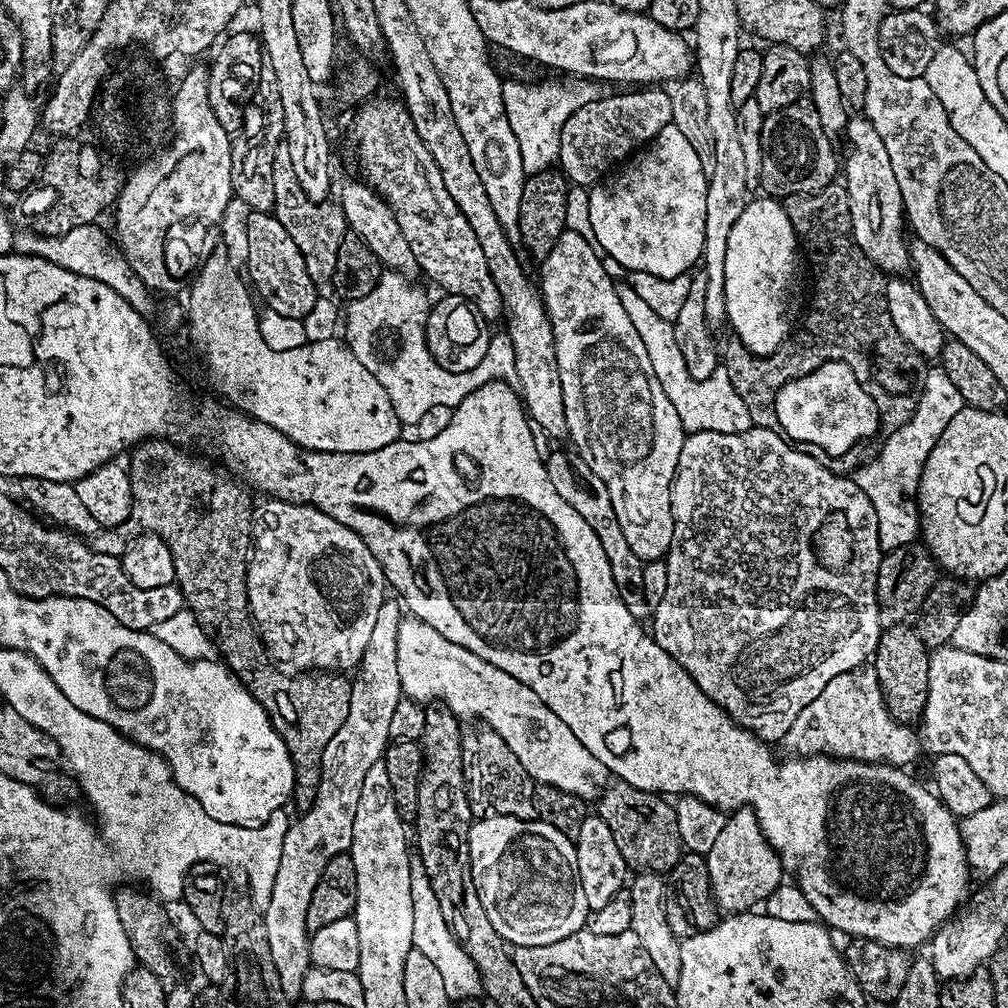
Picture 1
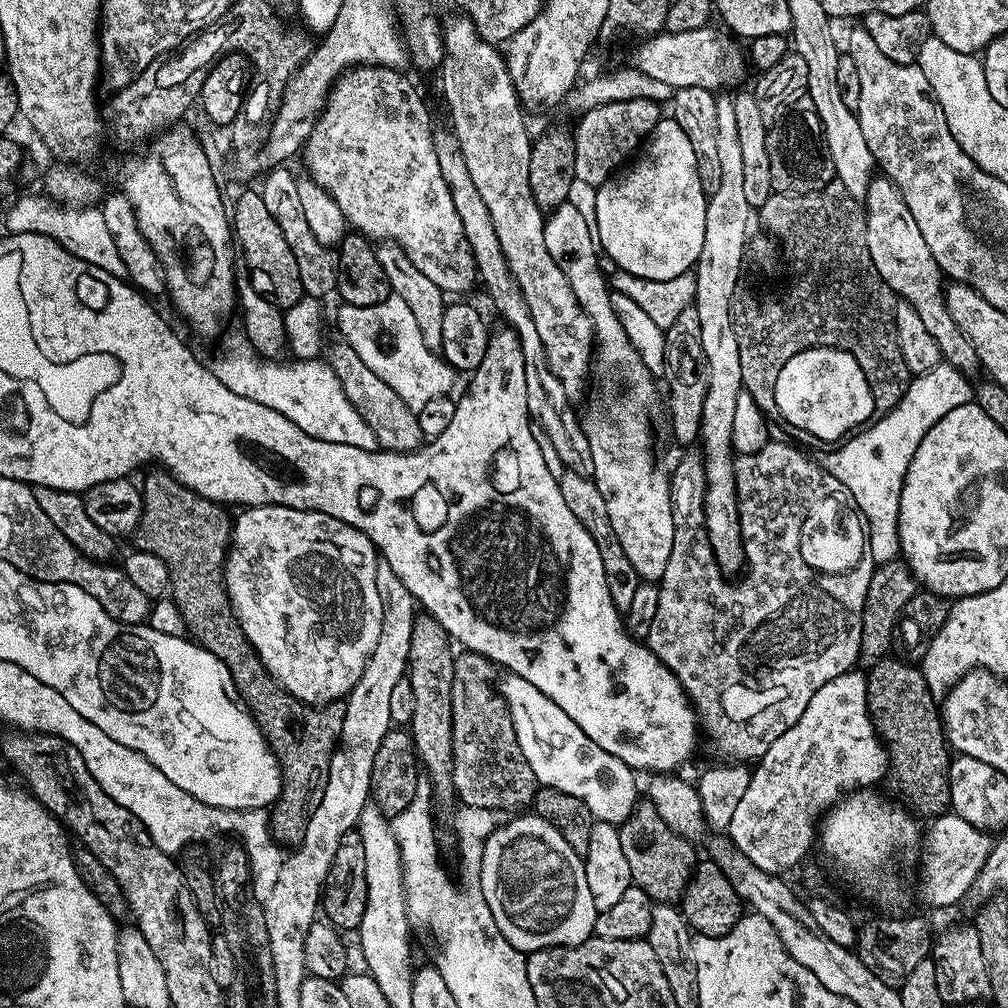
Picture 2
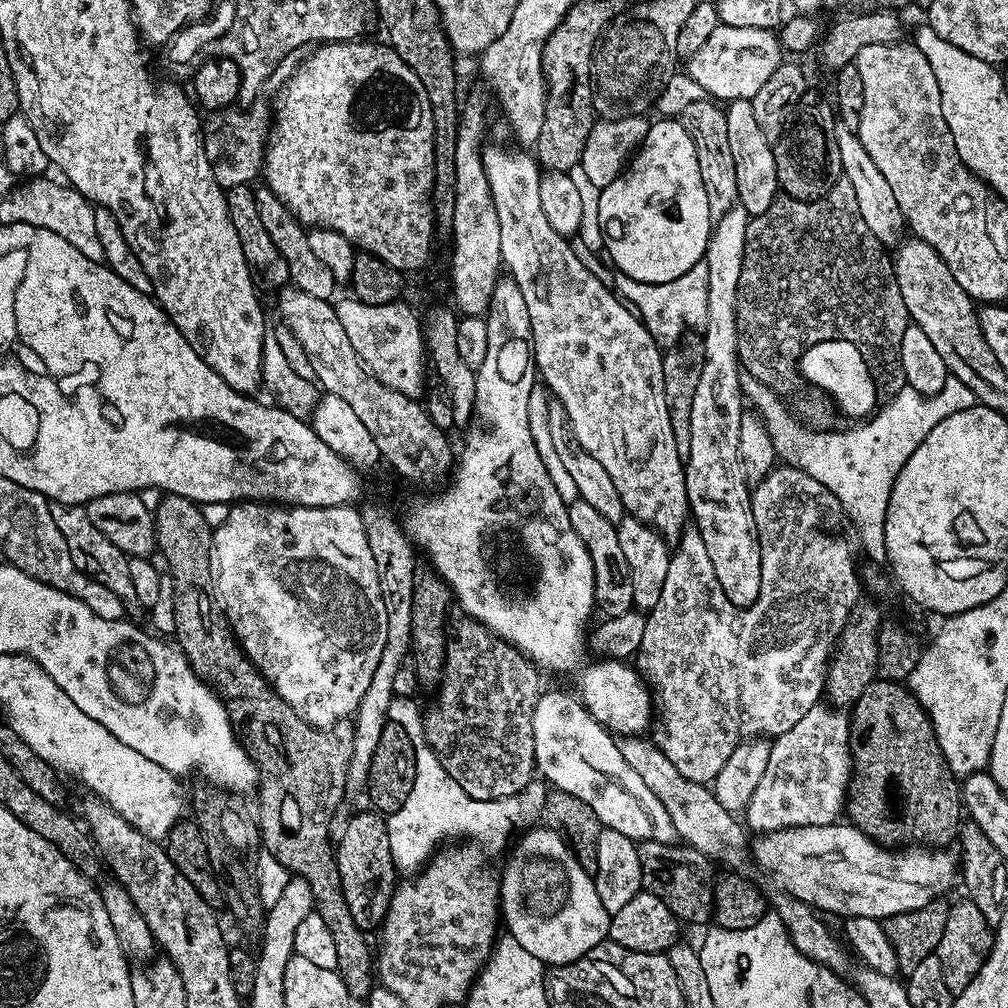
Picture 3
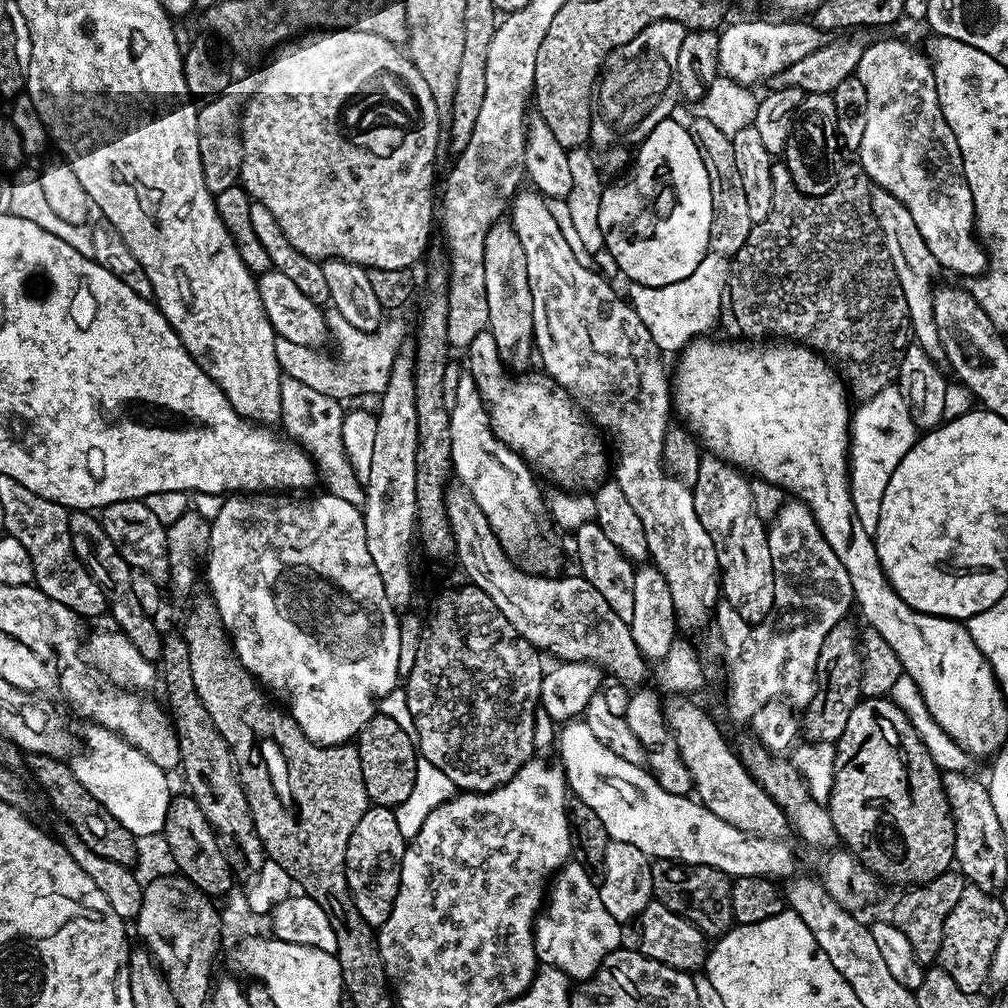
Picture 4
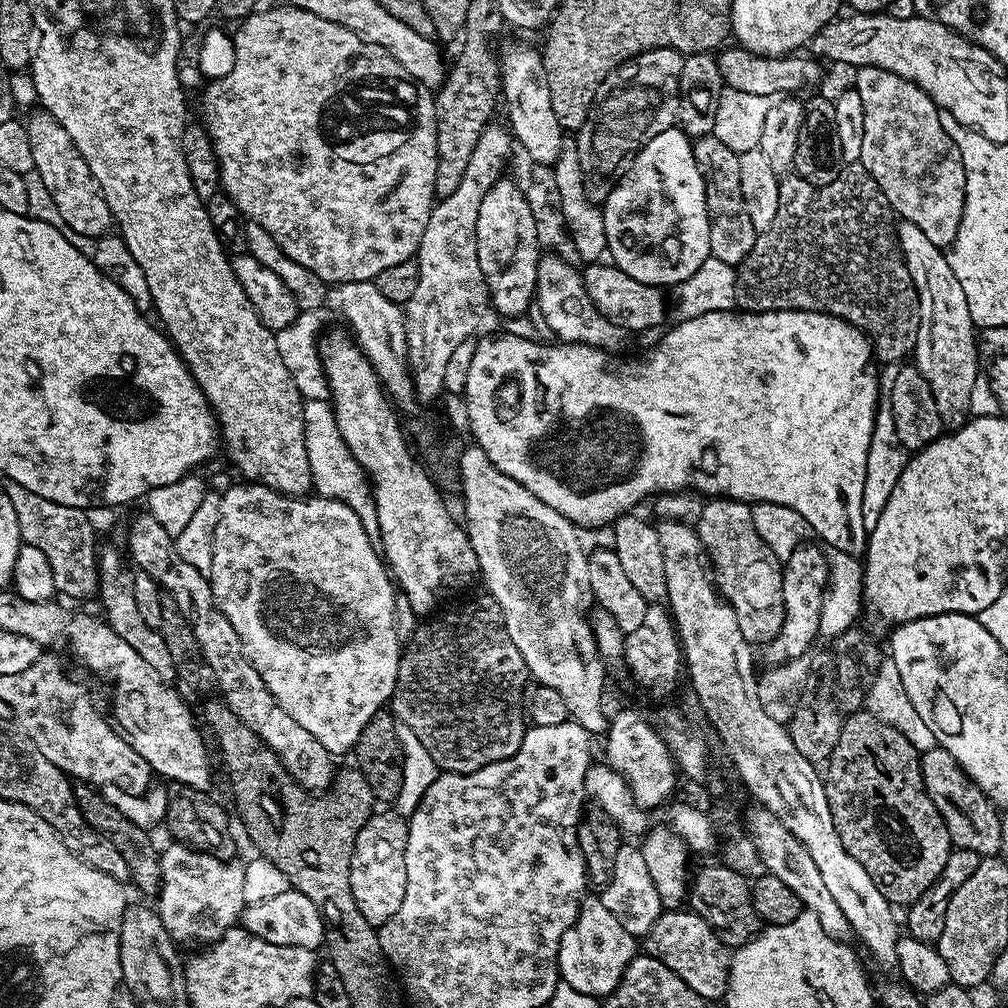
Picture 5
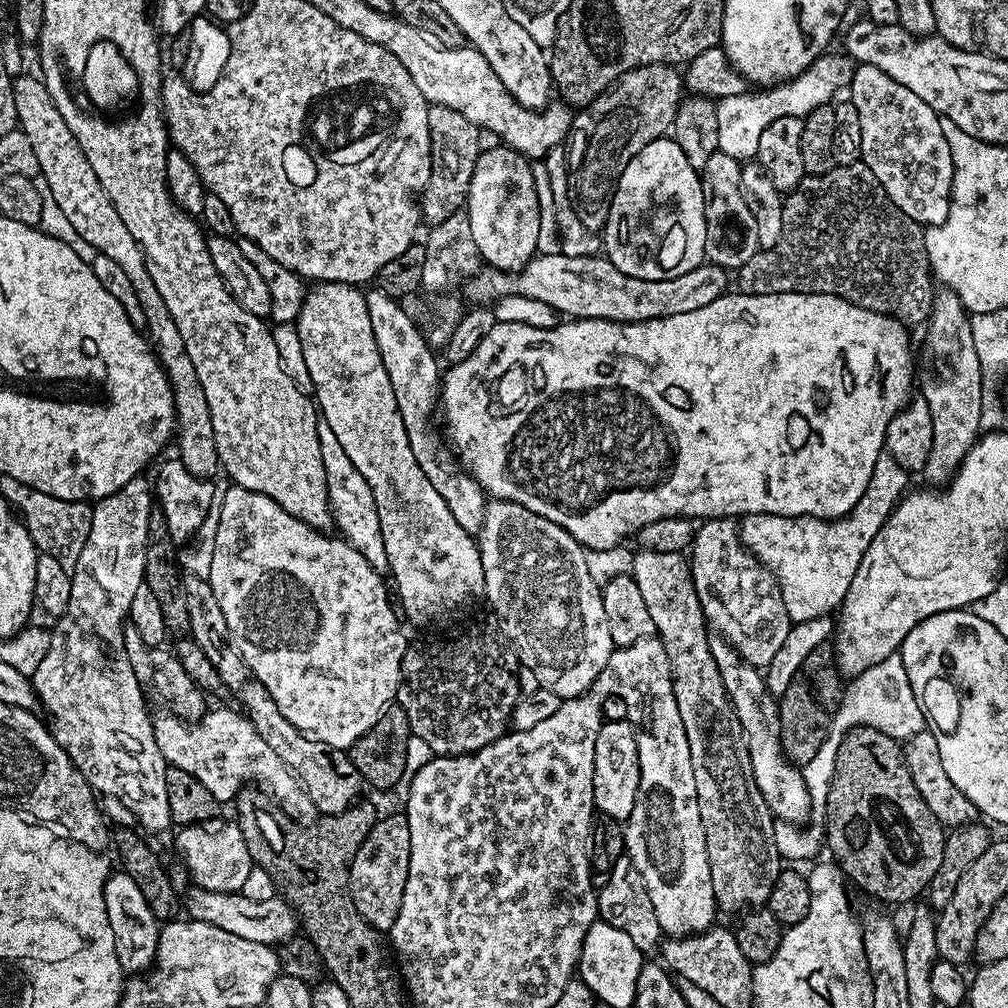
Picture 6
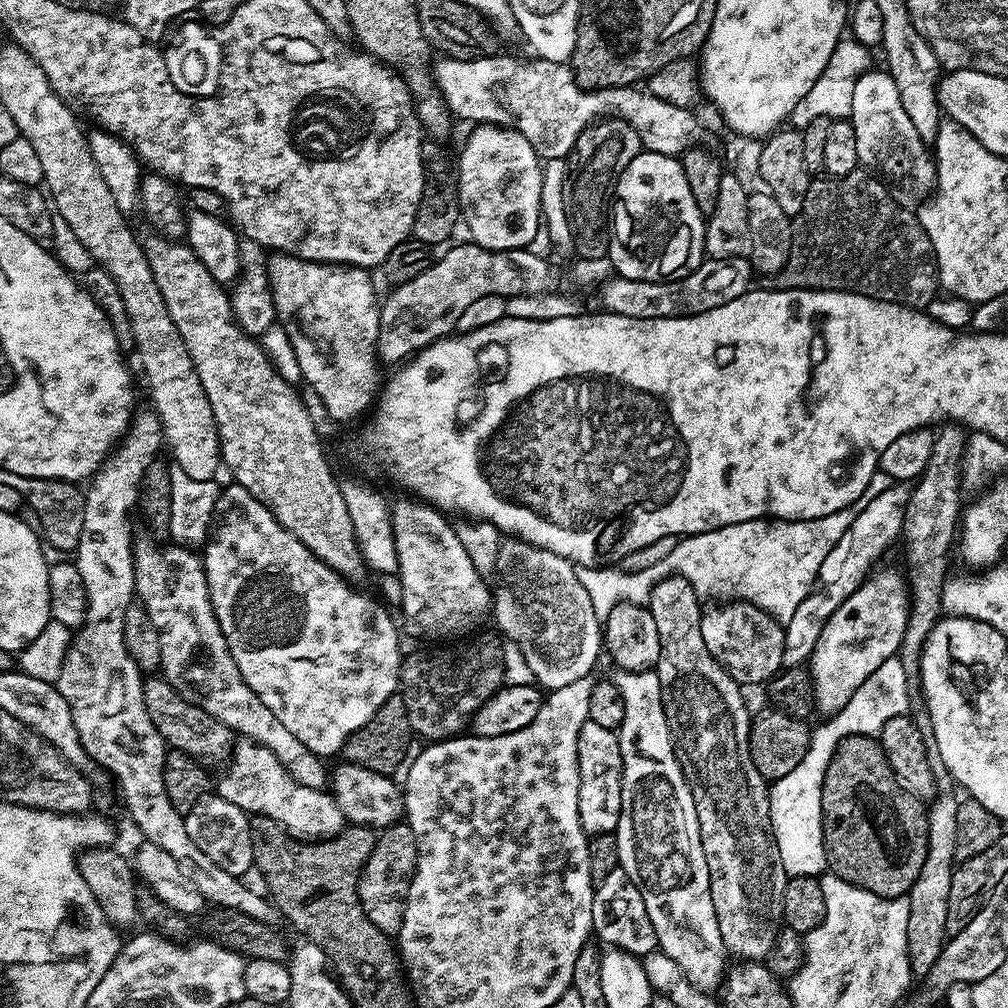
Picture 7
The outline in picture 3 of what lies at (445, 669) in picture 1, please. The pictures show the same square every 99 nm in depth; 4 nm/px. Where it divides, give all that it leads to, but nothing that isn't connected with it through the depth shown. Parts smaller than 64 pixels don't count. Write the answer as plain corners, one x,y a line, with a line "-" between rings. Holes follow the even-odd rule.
544,690
534,706
534,754
539,775
553,789
582,798
598,814
604,828
618,830
618,834
626,834
626,838
637,842
677,843
674,822
670,822
666,806
658,802
654,790
622,758
617,737
572,696

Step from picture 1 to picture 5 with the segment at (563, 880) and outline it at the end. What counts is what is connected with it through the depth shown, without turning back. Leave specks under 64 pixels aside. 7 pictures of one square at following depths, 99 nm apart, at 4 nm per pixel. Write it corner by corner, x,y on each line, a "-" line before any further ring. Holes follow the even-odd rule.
585,898
580,901
580,912
560,939
560,948
556,952
561,981
587,996
606,997
620,985
626,966
638,955
636,944
637,937
623,928
622,922
606,910
600,899

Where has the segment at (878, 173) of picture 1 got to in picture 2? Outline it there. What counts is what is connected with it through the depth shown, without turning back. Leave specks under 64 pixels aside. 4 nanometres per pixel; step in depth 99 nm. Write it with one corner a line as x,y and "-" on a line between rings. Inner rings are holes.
883,174
877,175
870,182
864,221
866,246
870,250
870,258
878,274
903,303
914,306
914,311
921,316
926,330
930,330
934,342
938,342
943,363
954,366
966,377
975,377
975,372
979,373
982,365
970,338
966,338
958,322
950,318
950,310
944,301
946,284
942,279
938,262
934,262
934,254
930,254
930,246
926,246
926,238
922,238
922,230
918,230
918,222
914,222
914,214
910,214
910,206
906,206
902,194

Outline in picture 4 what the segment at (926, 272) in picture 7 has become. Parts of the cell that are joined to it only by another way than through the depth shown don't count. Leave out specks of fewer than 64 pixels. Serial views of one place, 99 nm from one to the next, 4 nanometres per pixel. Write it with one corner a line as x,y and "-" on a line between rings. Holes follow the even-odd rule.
782,162
773,163
772,181
774,182
774,206
770,206
770,214
766,214
766,218
762,222
752,225
750,238
746,238
742,250
738,250
730,260
731,272
728,275
726,300
730,308
732,304
732,316
736,319
737,326
748,335
745,336
748,338
787,338
792,342
806,344
809,348
817,349
829,357
846,356
858,369
876,376
876,382
874,382
876,388
895,385
900,374
900,363
904,357
904,351
908,349
909,343
913,339
912,323
910,322
910,310
906,306
906,294
902,294
902,282
898,282
894,262
890,262
890,254
884,245
882,230
874,218
872,209
874,185
872,181
856,162
849,163
840,171
838,186
834,186
834,190
830,190
830,194
825,196
802,194
798,190
798,186
794,186
794,178
790,178
790,170

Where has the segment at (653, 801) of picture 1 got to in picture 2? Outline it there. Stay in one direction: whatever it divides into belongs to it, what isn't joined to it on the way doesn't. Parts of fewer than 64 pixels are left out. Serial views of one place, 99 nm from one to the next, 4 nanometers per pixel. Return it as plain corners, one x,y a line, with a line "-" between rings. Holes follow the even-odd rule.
650,802
637,803
636,811
627,816
619,825
619,830
633,885
661,904
683,901
684,892
692,880
692,869
698,863
698,855
692,849
693,841
689,837
679,836
670,826
666,826

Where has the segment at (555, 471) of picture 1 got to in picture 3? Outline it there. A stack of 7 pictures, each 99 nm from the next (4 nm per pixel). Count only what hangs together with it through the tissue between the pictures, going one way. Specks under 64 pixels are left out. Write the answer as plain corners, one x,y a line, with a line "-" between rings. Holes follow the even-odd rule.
581,499
568,504
568,517
578,538
582,538
582,542
590,554
590,562
594,566
594,586
599,611
604,611
605,617
633,611
632,571
626,562
626,554
622,554
622,542
618,542
617,525
613,521
602,518
602,514
598,514
598,510
594,510
594,506
590,506
590,502

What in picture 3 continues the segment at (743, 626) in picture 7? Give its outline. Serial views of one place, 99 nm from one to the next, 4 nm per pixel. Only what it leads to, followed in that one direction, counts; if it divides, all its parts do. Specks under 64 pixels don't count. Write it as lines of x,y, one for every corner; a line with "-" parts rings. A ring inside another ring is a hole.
733,206
730,211
724,213
715,221
712,236
708,239
708,251
706,253
706,265
708,264
708,276
706,272
706,283
708,286
709,298
709,316
708,322
702,329
702,337
705,344
705,361
702,362
702,374
699,379
698,388
694,393
694,402
691,403
690,415
690,456
684,466
684,485
686,486
686,494
688,495
688,507
690,509
691,519
694,521
694,527
700,531
702,542
706,542
706,554
710,554
710,562
714,566
714,574
718,578
718,582
722,586
722,590
726,594
726,598
730,598
730,602
739,608
748,608
760,596
762,590
762,554
760,553
760,543
758,542
758,534
756,533
756,523
754,522
754,514
752,513
752,494
750,484
744,481
744,463
745,461
738,454
738,430
742,426
742,418
746,411
746,401
740,394
740,374
742,365
740,356
737,352
739,340
736,337
735,328
735,291
738,285
738,274
742,274
742,258
744,257
744,243
746,242
746,230
748,229
749,214
745,208

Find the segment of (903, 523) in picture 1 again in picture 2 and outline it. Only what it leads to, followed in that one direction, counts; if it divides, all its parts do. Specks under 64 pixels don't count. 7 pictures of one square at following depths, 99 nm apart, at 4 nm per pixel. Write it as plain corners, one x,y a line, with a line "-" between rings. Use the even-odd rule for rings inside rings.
940,363
934,370
920,376
912,376
904,396
885,416
869,423
863,430
849,435
839,446
833,447
822,459
824,471
834,474
858,502
858,510
868,519
870,530
870,554
877,566
897,559
900,556
898,538
898,506
902,498
902,486
906,470
922,446
922,438
950,410
973,403
974,384
969,377
962,375
954,366

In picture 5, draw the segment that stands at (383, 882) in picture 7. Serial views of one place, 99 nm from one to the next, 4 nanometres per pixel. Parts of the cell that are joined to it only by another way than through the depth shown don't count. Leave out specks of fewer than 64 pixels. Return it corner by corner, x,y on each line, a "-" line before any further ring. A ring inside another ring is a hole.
395,810
373,811
372,817
358,830
354,854
350,858
350,890
362,918
373,926
386,923
406,898
406,838
408,822

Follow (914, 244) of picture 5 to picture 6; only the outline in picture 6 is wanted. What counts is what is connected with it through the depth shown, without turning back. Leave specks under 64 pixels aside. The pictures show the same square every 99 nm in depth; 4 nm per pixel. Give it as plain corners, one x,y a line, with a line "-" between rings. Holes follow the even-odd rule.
940,290
932,298
932,314
926,321
928,328
928,352
940,365
933,376
919,381
918,388
922,391
922,398
926,406
930,406
930,422
934,426
934,438
930,441
930,458
926,458
922,476
932,486
943,486
956,475
960,463
970,454
970,450
980,439
982,431
979,428
981,421
982,403
982,369
979,366
977,351
974,350
973,335
970,330
969,313
962,306
962,302
953,292

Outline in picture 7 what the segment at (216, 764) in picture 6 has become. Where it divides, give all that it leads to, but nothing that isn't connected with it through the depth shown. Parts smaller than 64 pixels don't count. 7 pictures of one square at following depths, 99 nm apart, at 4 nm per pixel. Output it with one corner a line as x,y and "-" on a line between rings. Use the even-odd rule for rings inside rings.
241,739
233,747
226,767
220,781
217,784
215,781
215,795
226,798
226,802
234,802
234,806
246,813
270,818
297,840
327,840
346,827
336,799
327,791
299,784
266,746

